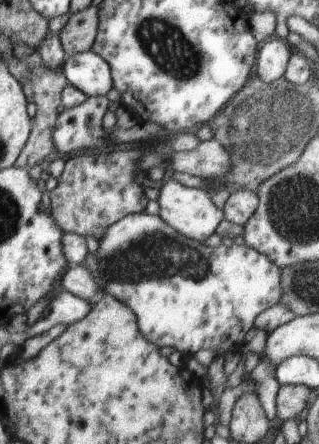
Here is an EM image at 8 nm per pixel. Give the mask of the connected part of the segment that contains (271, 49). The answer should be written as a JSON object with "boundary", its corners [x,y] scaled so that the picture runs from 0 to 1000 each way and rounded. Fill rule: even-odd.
{"boundary":[[[862,83],[840,90],[812,110],[803,126],[806,169],[831,185],[853,187],[871,176],[890,173],[903,135],[918,122],[922,108],[893,86]]]}

